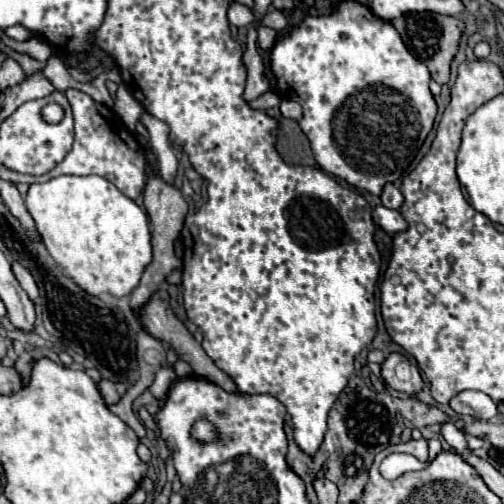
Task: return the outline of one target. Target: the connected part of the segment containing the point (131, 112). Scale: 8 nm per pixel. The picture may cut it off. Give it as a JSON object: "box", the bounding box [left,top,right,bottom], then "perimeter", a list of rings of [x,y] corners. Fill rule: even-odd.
{"box":[115,84,143,132],"perimeter":[[[125,84],[119,86],[117,90],[117,98],[115,98],[115,114],[121,118],[121,122],[135,132],[135,124],[143,114],[143,106],[129,94],[129,90],[125,88]]]}

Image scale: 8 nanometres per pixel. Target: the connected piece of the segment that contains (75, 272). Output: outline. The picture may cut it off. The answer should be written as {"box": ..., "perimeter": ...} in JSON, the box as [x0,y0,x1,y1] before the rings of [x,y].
{"box":[25,176,151,298],"perimeter":[[[57,176],[43,184],[31,184],[25,196],[25,206],[35,220],[35,228],[43,238],[47,252],[55,262],[65,268],[65,272],[89,294],[109,292],[115,298],[127,296],[137,284],[143,266],[151,262],[151,234],[145,212],[121,194],[107,178],[103,176]]]}

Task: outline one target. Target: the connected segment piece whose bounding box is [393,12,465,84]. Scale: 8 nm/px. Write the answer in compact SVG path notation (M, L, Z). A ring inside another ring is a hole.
M411 12L411 14L403 14L399 18L393 20L393 26L399 30L399 34L403 36L403 42L407 44L407 48L411 50L411 54L415 54L415 58L419 58L431 72L431 78L439 84L449 82L449 66L453 56L457 54L457 46L459 46L459 38L463 34L463 22L461 20L451 20L451 16L443 16L443 14L433 14L433 12Z

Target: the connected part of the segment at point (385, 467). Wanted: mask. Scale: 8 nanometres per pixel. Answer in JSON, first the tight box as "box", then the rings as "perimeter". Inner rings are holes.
{"box":[381,454,421,480],"perimeter":[[[391,454],[381,462],[381,476],[387,480],[395,480],[405,472],[421,470],[421,462],[411,454]]]}

